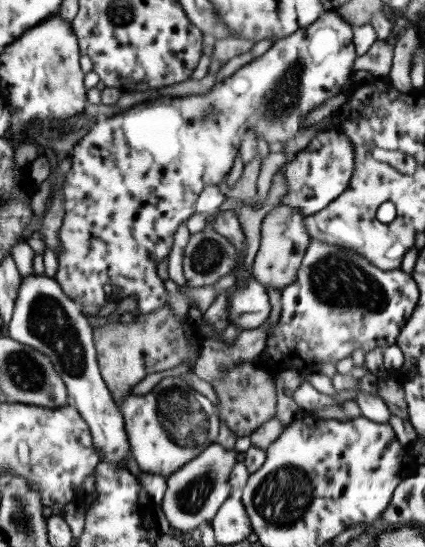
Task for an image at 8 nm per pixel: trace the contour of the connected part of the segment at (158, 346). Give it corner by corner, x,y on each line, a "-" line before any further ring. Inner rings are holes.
166,303
149,314
139,313
131,323
123,324
117,320
92,329
98,370
115,405
119,407
121,397
131,395
133,385
139,383
148,373
173,369
181,364
189,369
195,366
193,357
197,358
197,354
193,355
194,348
189,346
189,341
182,339
181,324
189,326
191,331
196,328
187,322
186,317
183,323
179,323

